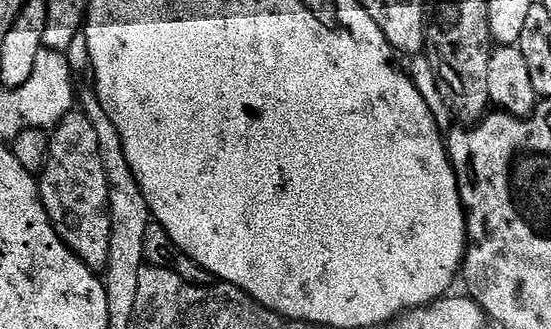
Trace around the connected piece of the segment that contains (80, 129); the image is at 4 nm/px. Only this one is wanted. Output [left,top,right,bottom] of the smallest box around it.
[39,110,110,270]

